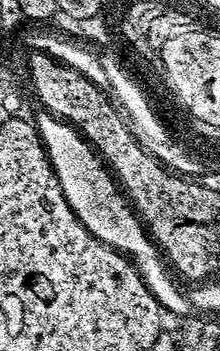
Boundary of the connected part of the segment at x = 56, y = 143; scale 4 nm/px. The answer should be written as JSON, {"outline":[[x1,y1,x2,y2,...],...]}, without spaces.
{"outline":[[42,114,34,116,33,121,69,205,98,241,131,258,144,280,153,281,153,253,155,251,151,249,155,243,148,235,138,214,120,191,116,180,105,168,96,150,89,145,78,130,60,118,54,117,53,114]]}

